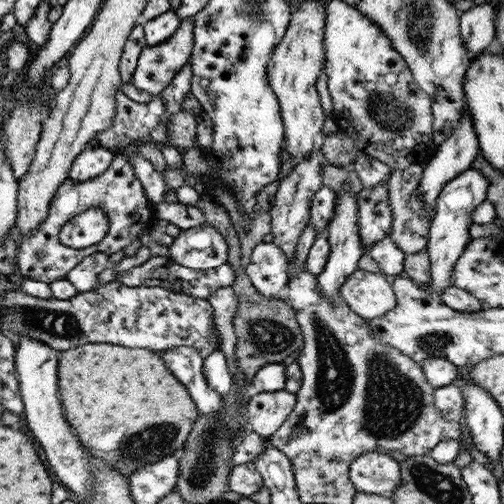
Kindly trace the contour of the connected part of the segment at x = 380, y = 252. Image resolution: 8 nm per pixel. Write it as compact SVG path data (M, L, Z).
M390 237L371 244L368 254L379 264L380 272L386 277L393 279L398 275L404 275L406 254Z

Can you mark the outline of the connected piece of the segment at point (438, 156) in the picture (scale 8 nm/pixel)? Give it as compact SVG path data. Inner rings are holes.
M465 108L463 117L459 120L457 126L454 126L454 131L450 133L450 137L433 151L432 158L423 170L423 175L417 188L417 194L421 194L421 202L425 202L425 208L427 210L433 210L435 208L438 195L442 188L463 170L472 167L472 163L478 154L480 154L479 140L476 137L476 131L474 131L471 114Z

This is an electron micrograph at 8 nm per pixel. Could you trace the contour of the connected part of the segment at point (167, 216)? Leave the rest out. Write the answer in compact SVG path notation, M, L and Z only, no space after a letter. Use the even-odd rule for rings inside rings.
M162 201L154 204L154 213L158 219L176 224L182 231L206 225L203 210L198 205Z

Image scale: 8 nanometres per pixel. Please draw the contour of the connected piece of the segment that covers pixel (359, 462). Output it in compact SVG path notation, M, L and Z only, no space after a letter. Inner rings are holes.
M385 452L361 454L350 466L350 479L357 492L391 496L402 481L400 464Z

